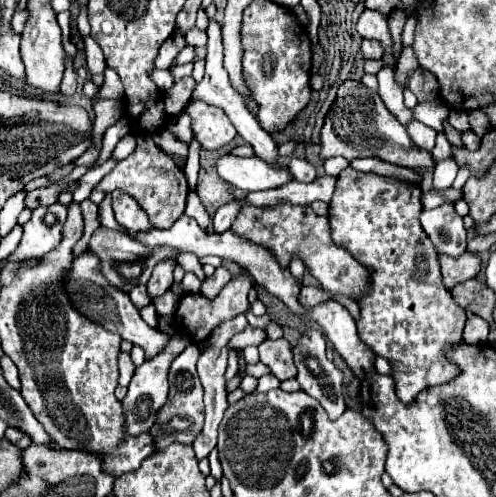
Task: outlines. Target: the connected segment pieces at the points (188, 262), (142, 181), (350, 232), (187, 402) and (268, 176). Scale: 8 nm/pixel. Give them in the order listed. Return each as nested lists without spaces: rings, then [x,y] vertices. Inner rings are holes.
[[[179,254],[177,256],[177,264],[181,264],[181,268],[185,272],[193,272],[193,274],[199,274],[203,272],[201,264],[199,264],[199,258],[195,254]]]
[[[143,134],[137,136],[137,148],[131,156],[121,160],[113,172],[109,172],[97,186],[113,186],[111,190],[123,190],[131,194],[139,206],[149,216],[149,222],[155,228],[169,228],[175,220],[184,214],[187,194],[189,192],[185,174],[181,168],[177,168],[157,146],[155,142]],[[171,210],[171,214],[169,214]]]
[[[349,166],[337,176],[335,194],[329,202],[329,224],[333,242],[343,246],[349,254],[353,254],[355,260],[359,260],[367,270],[371,270],[373,288],[359,302],[359,338],[377,356],[385,356],[393,362],[391,376],[395,380],[395,390],[405,404],[409,404],[419,390],[425,390],[427,386],[445,384],[459,372],[453,362],[443,358],[443,348],[449,344],[463,342],[461,332],[467,320],[465,310],[453,302],[451,292],[443,286],[437,252],[419,224],[419,214],[423,210],[421,196],[423,192],[419,184],[359,172]]]
[[[191,344],[171,364],[169,398],[167,398],[167,404],[159,410],[155,426],[149,430],[157,444],[157,450],[163,450],[173,442],[191,444],[195,440],[195,436],[199,434],[199,430],[203,428],[203,386],[199,382],[199,376],[195,374],[195,364],[197,364],[199,354],[201,354],[199,346]]]
[[[227,154],[215,162],[215,170],[223,180],[231,182],[233,186],[245,192],[279,188],[291,180],[291,176],[287,174],[287,168],[275,170],[267,166],[263,160],[259,160],[257,156],[237,158],[237,156]]]

